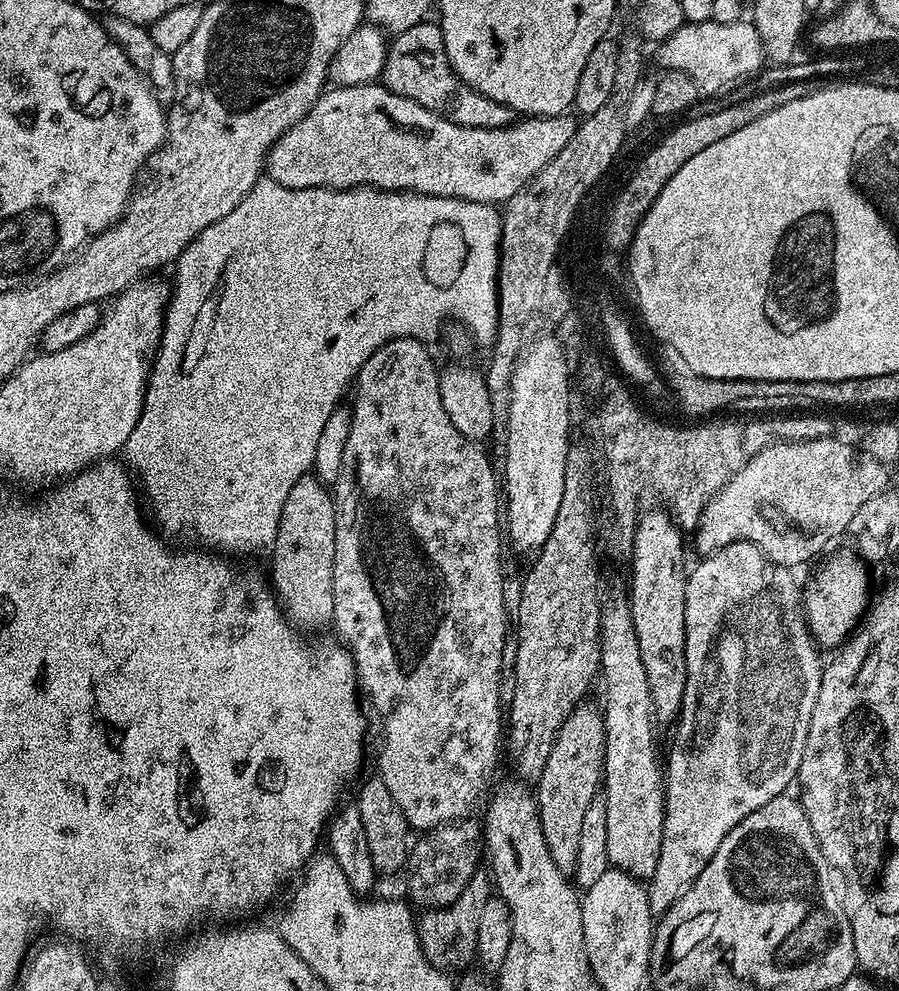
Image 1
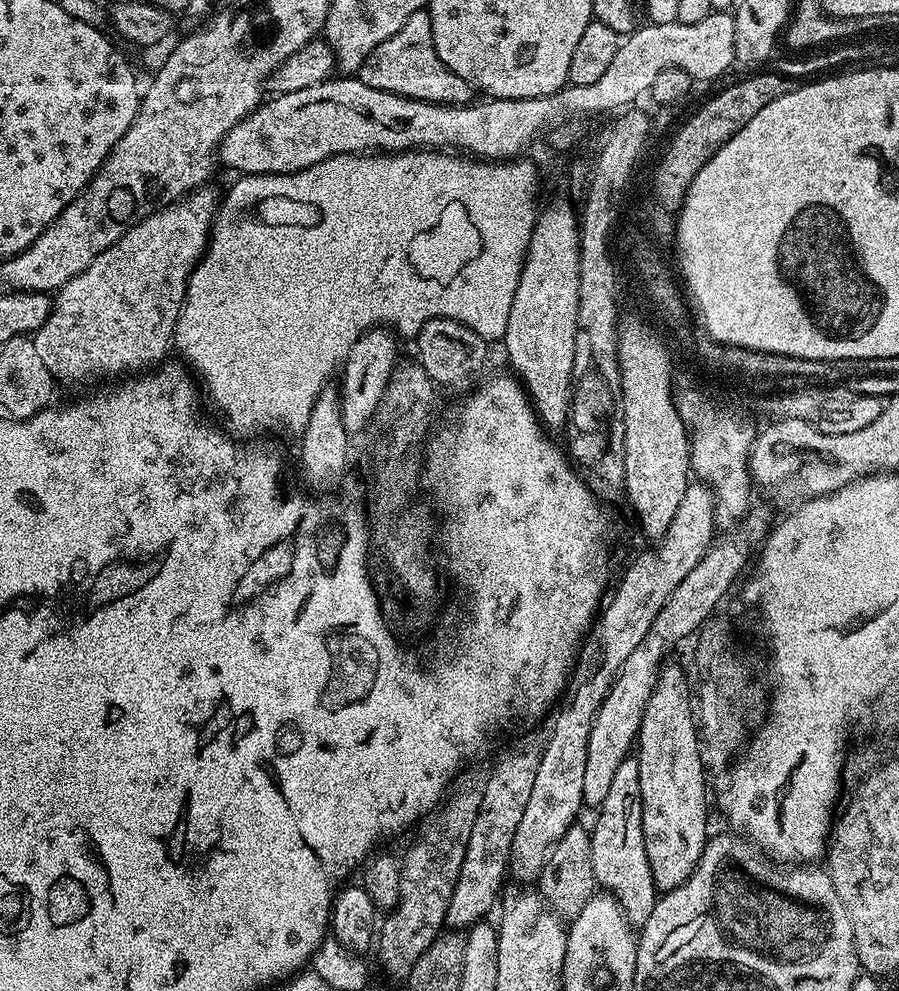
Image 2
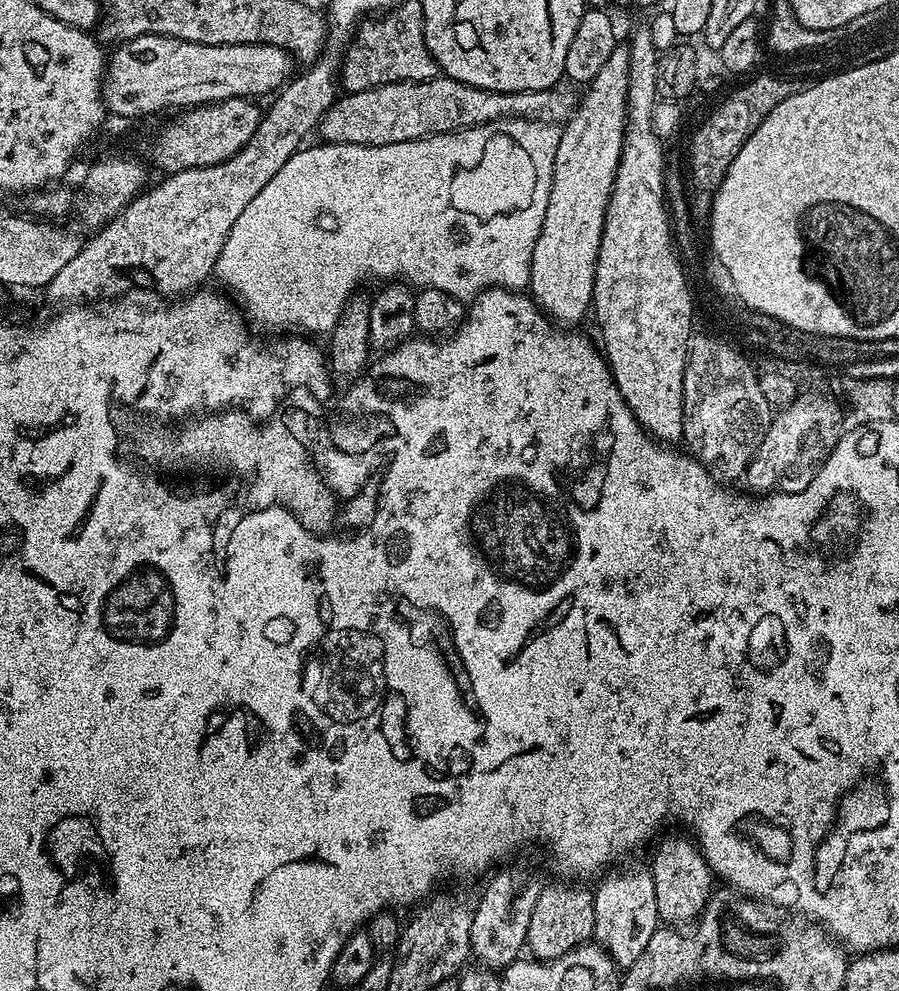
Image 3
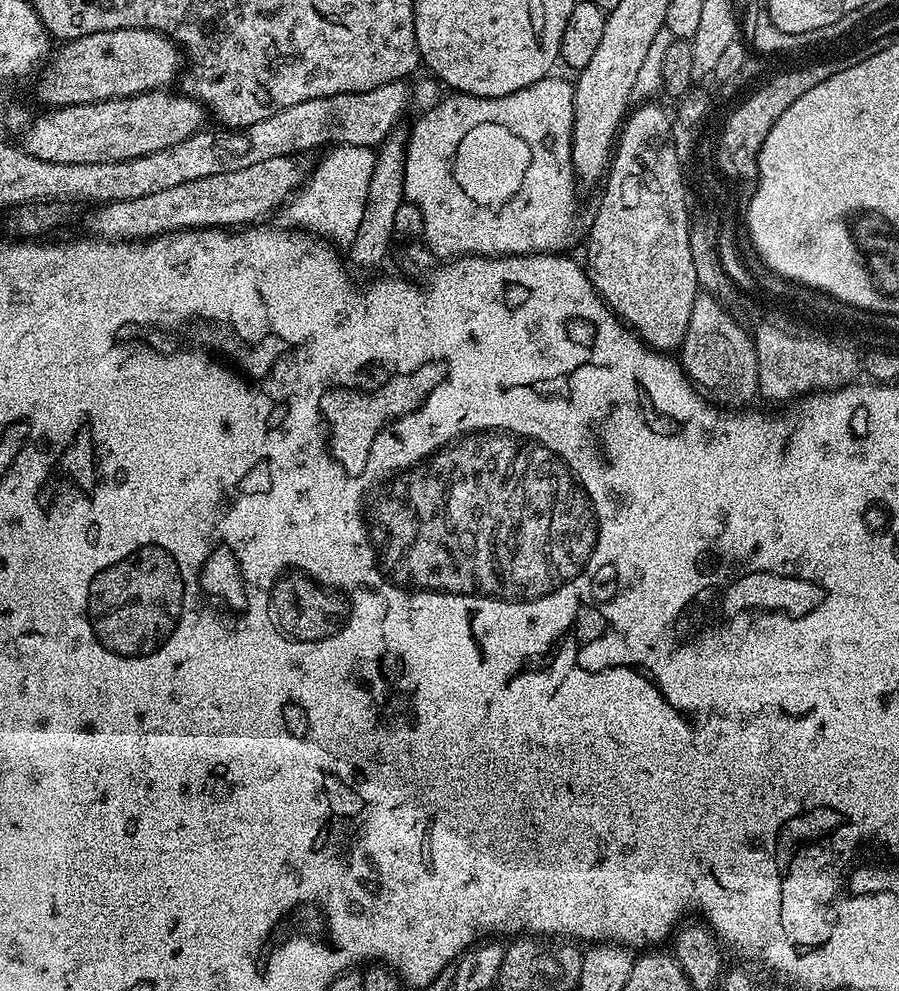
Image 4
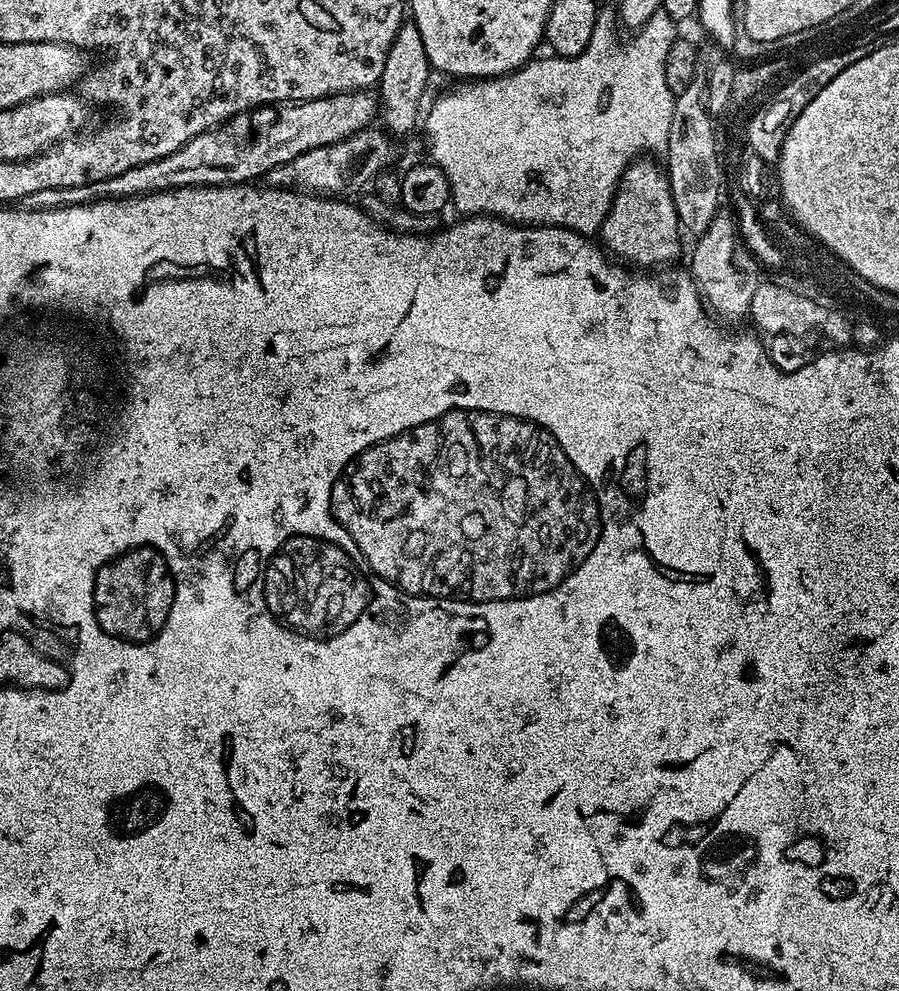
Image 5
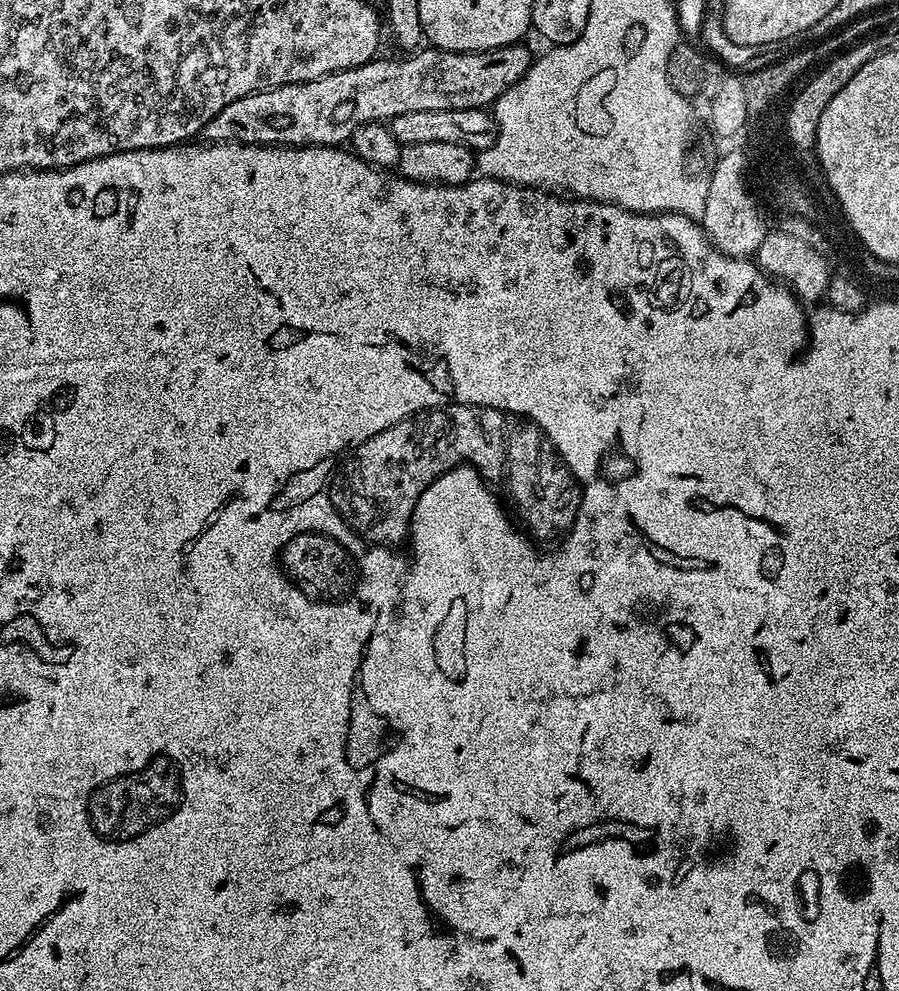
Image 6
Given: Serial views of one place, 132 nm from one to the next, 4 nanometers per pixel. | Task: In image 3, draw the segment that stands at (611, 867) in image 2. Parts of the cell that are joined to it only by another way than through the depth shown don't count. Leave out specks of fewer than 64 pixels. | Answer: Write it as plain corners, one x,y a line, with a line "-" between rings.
647,867
624,868
621,872
609,871
600,885
595,885
594,928
595,943
607,952
617,969
627,970
638,962
642,950
646,950
650,938
654,938
662,921
658,914
658,902
654,899
654,878

